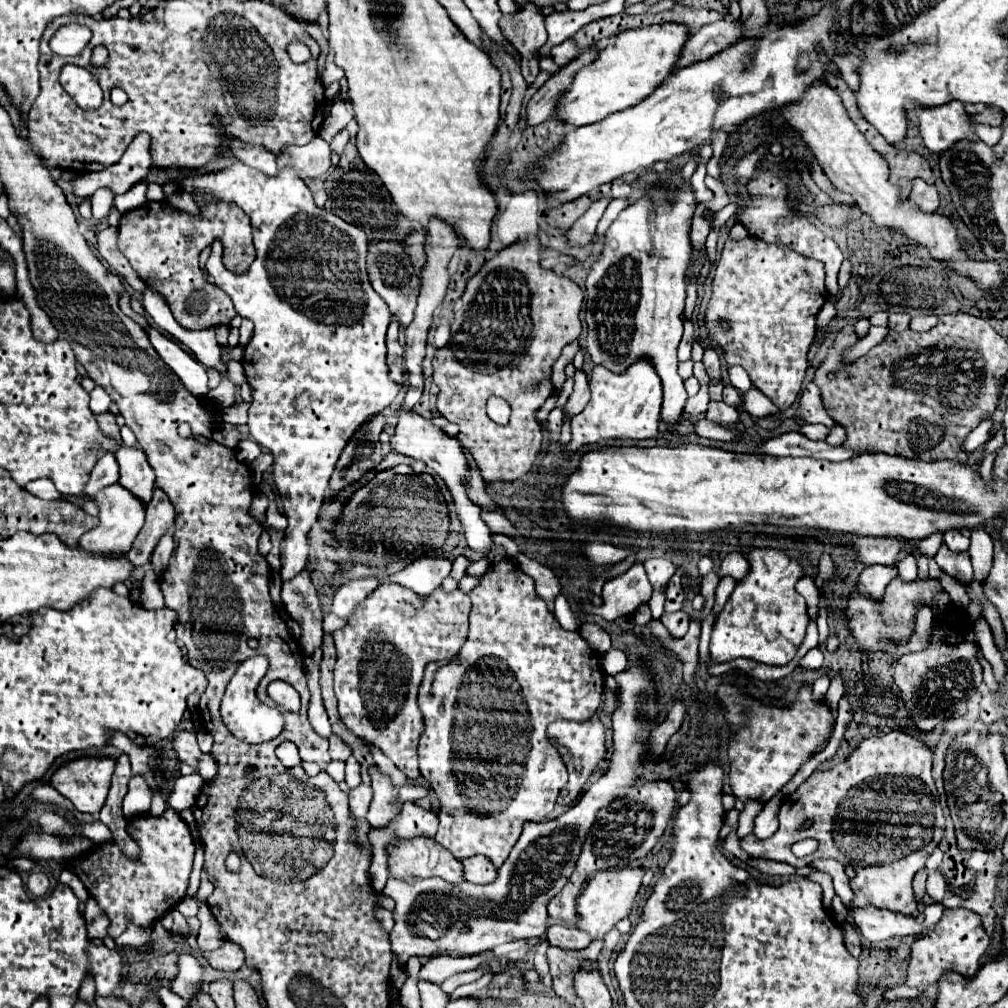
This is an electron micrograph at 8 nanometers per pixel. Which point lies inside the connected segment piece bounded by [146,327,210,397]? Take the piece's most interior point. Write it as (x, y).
(193, 374)

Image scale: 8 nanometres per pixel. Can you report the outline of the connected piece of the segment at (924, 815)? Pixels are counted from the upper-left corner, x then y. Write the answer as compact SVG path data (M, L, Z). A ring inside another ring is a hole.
M902 729L864 739L844 763L838 763L828 771L814 771L792 795L782 801L778 811L780 827L770 839L762 841L756 839L754 833L750 833L740 839L740 849L746 851L750 857L784 861L794 867L802 867L802 863L810 863L816 859L836 859L838 863L850 865L856 871L850 881L850 887L856 895L854 907L874 905L878 909L884 907L890 911L912 915L916 911L912 879L920 869L924 869L928 857L938 847L944 835L944 813L932 777L932 761L934 751L924 741ZM806 837L816 837L820 845L812 855L796 859L790 847L794 841Z

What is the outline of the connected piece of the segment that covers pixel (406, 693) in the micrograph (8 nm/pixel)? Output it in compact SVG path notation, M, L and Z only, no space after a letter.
M384 583L366 597L364 605L346 623L346 627L334 631L334 643L338 651L334 667L334 691L344 725L354 735L378 747L410 781L420 777L416 747L422 733L422 723L418 723L416 693L422 681L424 665L438 659L450 659L460 651L468 633L468 613L470 597L460 591L444 593L438 589L434 595L422 599L398 583Z

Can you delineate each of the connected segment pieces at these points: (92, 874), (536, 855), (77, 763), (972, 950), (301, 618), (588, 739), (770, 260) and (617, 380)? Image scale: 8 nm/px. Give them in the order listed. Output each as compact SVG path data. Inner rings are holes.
M166 809L162 817L134 817L128 821L128 831L130 837L140 845L140 857L136 861L124 859L116 843L104 843L94 847L92 855L68 865L68 869L80 877L88 893L110 917L108 935L114 939L126 931L128 919L134 925L148 927L150 923L162 919L168 909L176 907L188 893L188 879L194 861L192 835L174 809Z
M570 807L552 821L524 823L522 835L498 869L494 883L462 883L462 887L454 887L439 877L418 879L414 883L388 879L384 893L396 901L396 925L390 931L390 943L400 963L406 965L411 956L438 956L442 951L450 955L478 955L506 941L542 937L548 919L546 905L568 883L586 841L588 831L574 827L574 811Z
M80 757L64 761L50 785L74 803L78 811L98 813L108 797L116 763L112 757Z
M964 907L944 909L944 915L936 923L936 927L912 943L912 955L910 955L908 973L906 973L906 985L930 987L930 985L938 983L938 979L946 971L958 971L966 977L974 975L982 963L982 957L988 953L990 943L992 943L992 939L986 933L978 913L964 909Z
M308 571L298 573L290 583L282 583L280 591L284 609L302 627L300 645L308 657L322 647L322 609L318 591L310 581Z
M594 715L592 719L580 723L580 721L554 721L548 725L548 737L552 743L556 743L562 751L562 759L570 771L570 781L568 785L560 791L558 795L558 803L560 805L570 805L572 801L576 801L576 797L582 793L588 777L594 773L594 769L598 767L598 763L604 759L606 755L606 745L604 745L604 725L598 719L598 715Z
M746 237L746 239L740 239L740 241L728 239L726 245L724 245L724 251L722 251L722 257L720 257L720 261L716 263L716 273L714 273L714 281L712 281L712 297L710 297L710 301L708 301L708 309L706 309L706 317L704 317L706 329L710 331L710 333L708 333L708 339L710 339L716 347L722 349L722 357L724 357L724 361L726 361L726 365L728 365L728 367L734 367L734 365L744 367L744 369L748 371L748 375L750 375L754 387L758 387L780 411L786 411L788 407L792 407L792 405L796 403L796 399L798 399L800 389L802 389L804 373L806 373L806 369L808 369L806 351L808 351L808 345L812 343L812 339L814 339L814 335L816 335L816 313L820 311L820 307L822 307L824 301L828 299L828 291L826 291L826 287L824 287L824 277L826 277L826 273L824 273L824 263L820 263L820 261L816 261L816 259L808 259L808 257L804 257L804 255L800 255L800 253L794 253L794 251L790 251L788 247L778 247L778 245L766 243L766 241L762 241L762 239L754 239L754 237ZM720 317L730 321L730 331L720 333L720 327L718 327Z
M640 357L624 373L614 373L606 367L596 365L590 377L592 397L586 409L572 419L572 441L566 451L578 451L586 443L598 443L608 437L624 439L648 439L656 437L660 423L660 405L662 405L662 381L650 363L650 359Z

